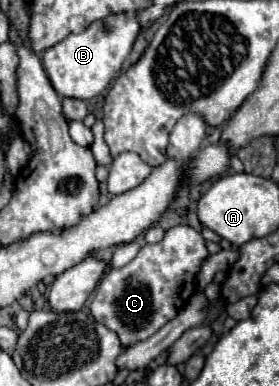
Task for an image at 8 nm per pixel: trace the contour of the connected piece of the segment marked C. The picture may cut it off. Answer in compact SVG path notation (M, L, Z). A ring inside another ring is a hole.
M174 226L166 230L158 244L146 244L138 256L122 268L110 268L94 294L90 312L96 322L118 332L124 348L148 340L166 322L178 316L184 302L194 294L196 274L208 258L204 238L190 226Z

